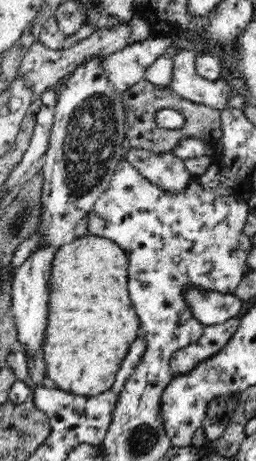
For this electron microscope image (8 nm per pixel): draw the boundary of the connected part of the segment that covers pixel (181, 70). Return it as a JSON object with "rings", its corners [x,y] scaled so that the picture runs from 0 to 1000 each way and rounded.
{"rings":[[[711,106],[688,115],[676,134],[668,193],[711,213],[852,236],[898,234],[902,187],[891,176],[813,176],[773,163],[762,150],[766,113]]]}

